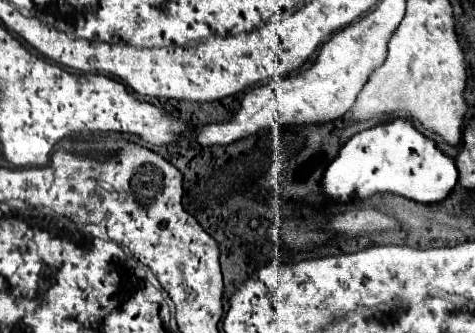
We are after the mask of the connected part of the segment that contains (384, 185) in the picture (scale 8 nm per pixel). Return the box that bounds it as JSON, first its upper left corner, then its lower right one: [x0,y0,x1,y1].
[321,117,457,203]

